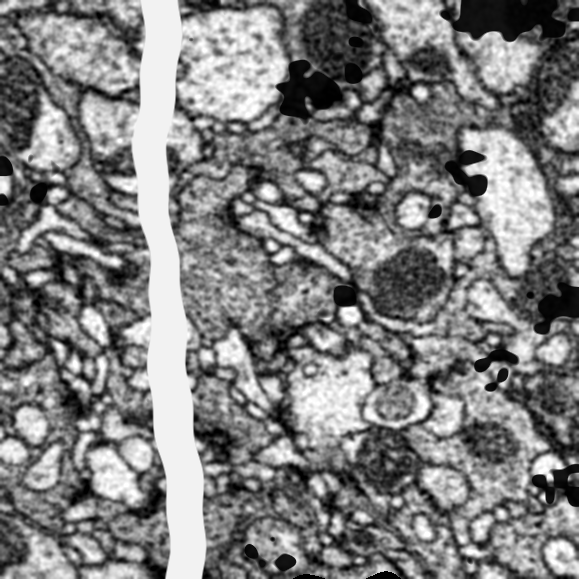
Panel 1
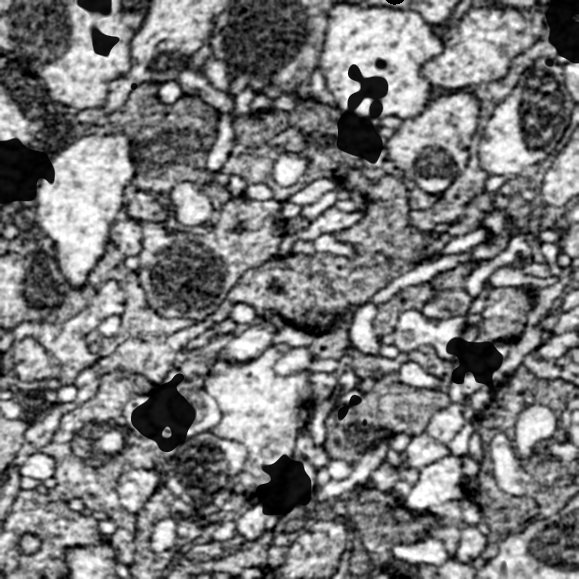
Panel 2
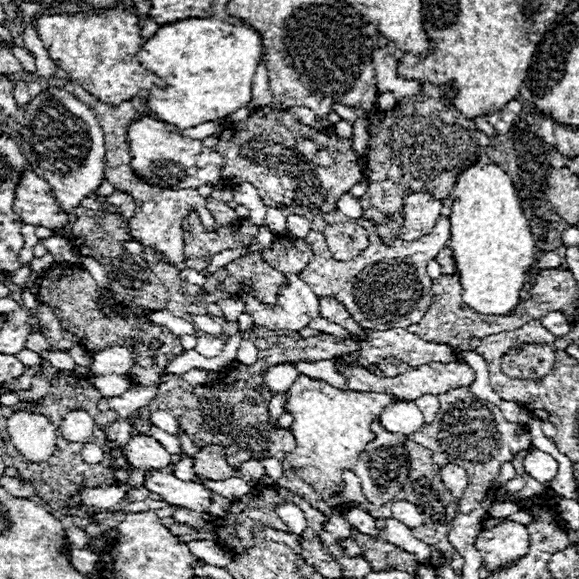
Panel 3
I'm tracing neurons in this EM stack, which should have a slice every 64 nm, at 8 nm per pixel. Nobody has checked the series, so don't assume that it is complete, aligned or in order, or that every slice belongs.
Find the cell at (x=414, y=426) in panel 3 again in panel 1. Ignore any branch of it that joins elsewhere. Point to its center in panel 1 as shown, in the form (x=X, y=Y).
(x=400, y=403)

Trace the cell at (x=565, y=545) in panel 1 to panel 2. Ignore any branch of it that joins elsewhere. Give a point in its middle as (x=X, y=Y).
(x=28, y=544)

